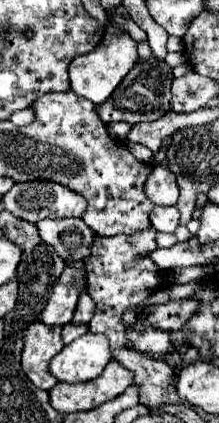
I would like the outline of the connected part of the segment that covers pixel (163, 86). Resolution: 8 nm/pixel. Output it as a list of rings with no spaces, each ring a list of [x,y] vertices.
[[[152,62],[152,64],[136,64],[126,78],[120,82],[120,86],[112,92],[112,96],[96,108],[104,124],[110,122],[152,122],[162,118],[162,114],[172,106],[170,98],[170,84],[172,84],[172,68],[164,62]]]

